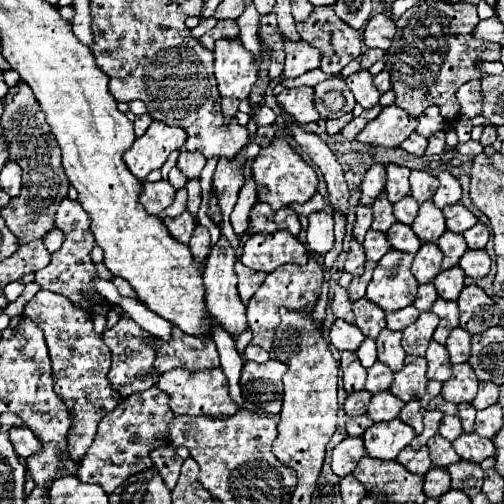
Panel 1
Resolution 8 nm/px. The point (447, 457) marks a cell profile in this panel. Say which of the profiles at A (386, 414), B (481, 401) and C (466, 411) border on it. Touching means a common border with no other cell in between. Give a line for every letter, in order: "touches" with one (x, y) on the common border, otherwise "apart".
A: apart
B: apart
C: apart

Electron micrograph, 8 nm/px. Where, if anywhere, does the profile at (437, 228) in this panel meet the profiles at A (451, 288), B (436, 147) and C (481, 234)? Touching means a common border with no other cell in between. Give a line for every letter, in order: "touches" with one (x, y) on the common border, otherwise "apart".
A: apart
B: apart
C: apart

